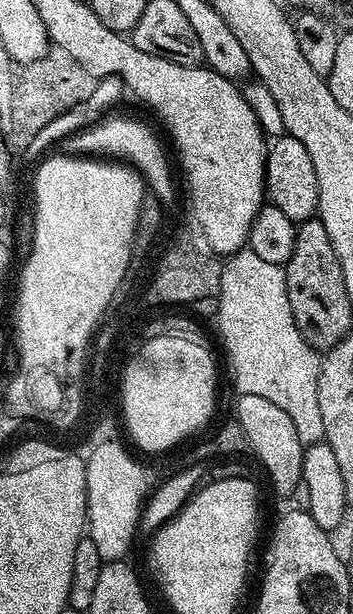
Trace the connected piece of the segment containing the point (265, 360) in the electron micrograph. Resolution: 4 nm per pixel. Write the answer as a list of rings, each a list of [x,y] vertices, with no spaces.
[[[249,250],[233,253],[222,265],[218,304],[218,332],[222,335],[222,348],[226,351],[226,364],[230,367],[230,380],[237,395],[255,394],[279,406],[290,418],[303,445],[319,443],[323,438],[323,418],[316,399],[318,367],[321,359],[317,349],[307,343],[292,318],[288,302],[286,273],[283,265],[264,262],[260,254]]]

